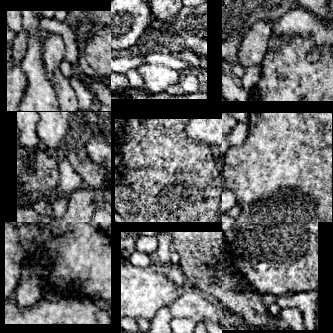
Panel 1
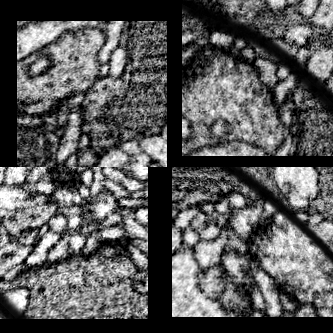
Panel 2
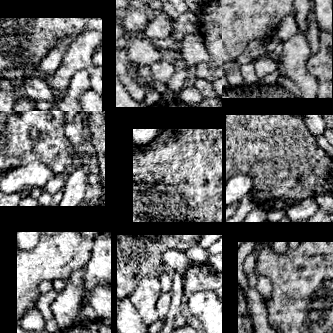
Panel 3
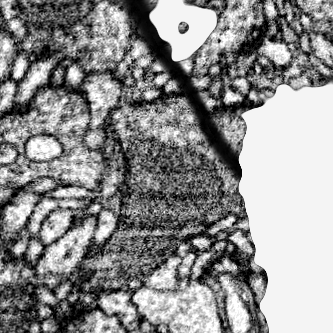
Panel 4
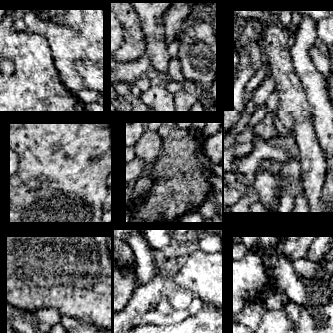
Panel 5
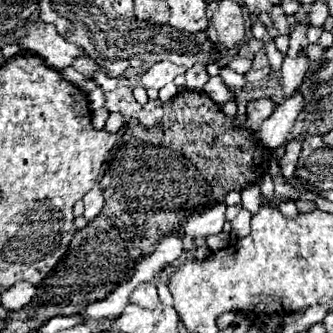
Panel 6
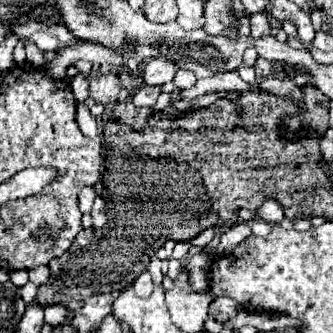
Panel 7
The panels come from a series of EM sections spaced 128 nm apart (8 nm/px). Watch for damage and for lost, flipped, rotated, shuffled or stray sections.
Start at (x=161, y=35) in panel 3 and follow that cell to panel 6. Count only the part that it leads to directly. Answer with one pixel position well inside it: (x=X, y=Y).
(x=149, y=9)

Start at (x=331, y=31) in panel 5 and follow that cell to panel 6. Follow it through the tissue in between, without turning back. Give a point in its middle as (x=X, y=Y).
(x=320, y=13)

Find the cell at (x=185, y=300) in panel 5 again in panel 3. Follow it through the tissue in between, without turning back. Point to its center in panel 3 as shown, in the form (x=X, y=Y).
(x=144, y=299)

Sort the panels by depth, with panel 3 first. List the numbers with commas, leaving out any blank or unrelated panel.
3, 4, 2, 7, 6, 1, 5

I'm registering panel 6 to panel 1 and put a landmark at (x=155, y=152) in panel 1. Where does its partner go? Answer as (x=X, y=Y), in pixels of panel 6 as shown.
(x=183, y=132)

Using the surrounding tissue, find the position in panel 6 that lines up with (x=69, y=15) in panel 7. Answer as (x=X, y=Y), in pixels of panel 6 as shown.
(x=59, y=18)

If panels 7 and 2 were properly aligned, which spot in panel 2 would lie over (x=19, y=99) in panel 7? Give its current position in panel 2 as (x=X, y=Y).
(x=206, y=75)

